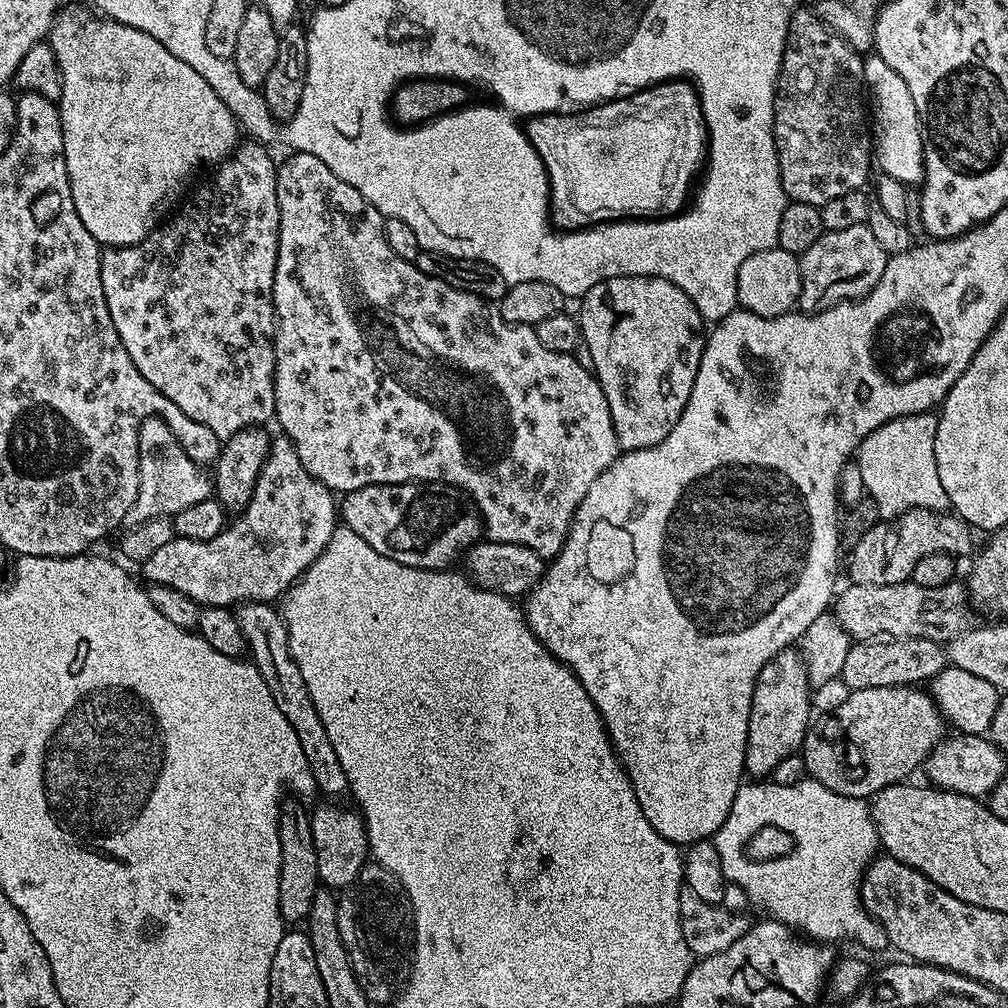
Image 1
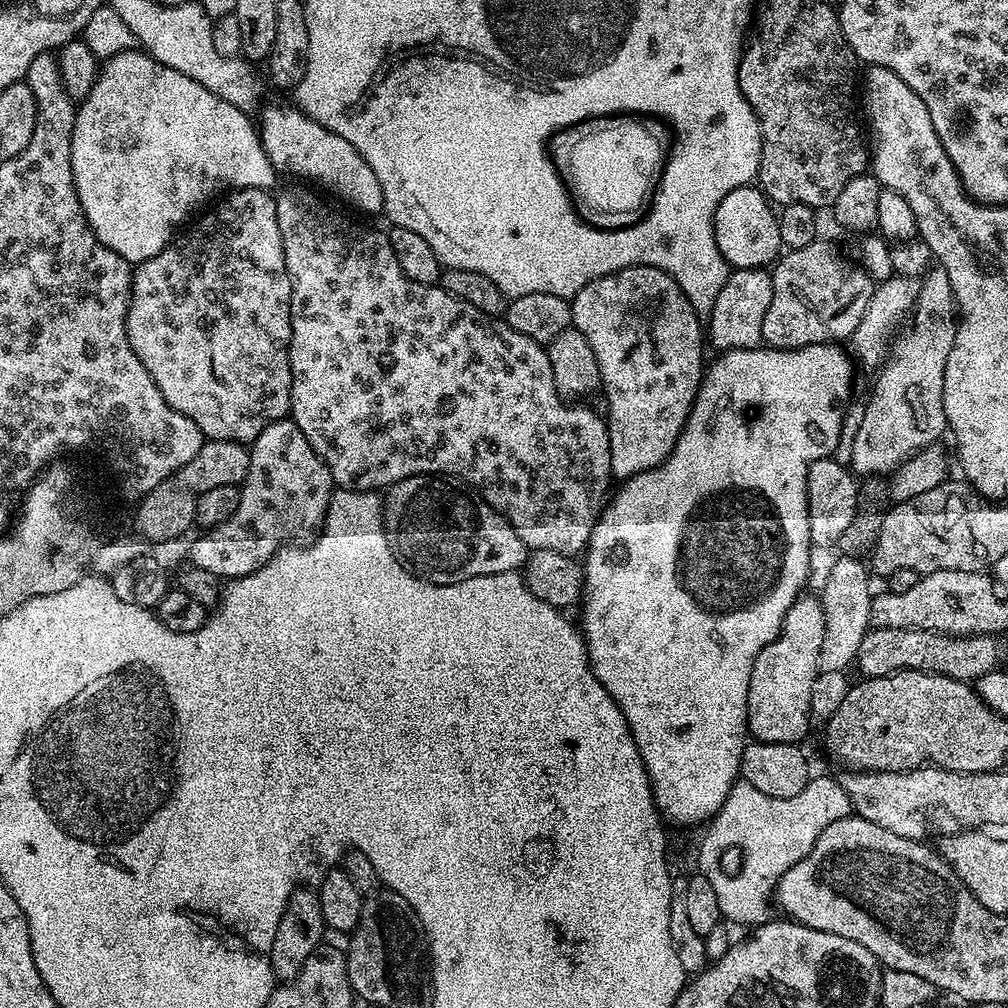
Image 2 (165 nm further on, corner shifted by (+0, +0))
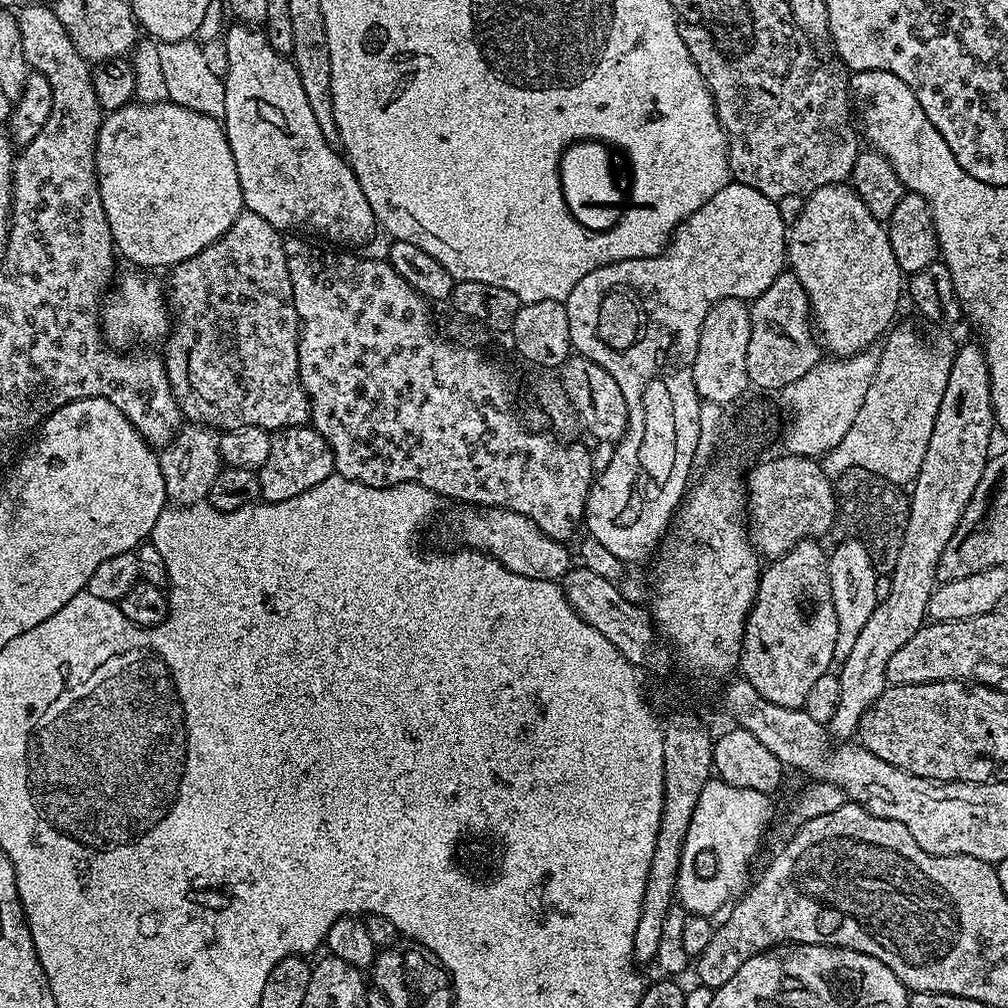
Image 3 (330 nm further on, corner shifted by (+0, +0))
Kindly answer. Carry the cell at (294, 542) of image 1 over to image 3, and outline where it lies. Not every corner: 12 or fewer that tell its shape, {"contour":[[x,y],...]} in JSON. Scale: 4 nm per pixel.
{"contour":[[311,426],[272,432],[260,500],[298,498],[334,475]]}

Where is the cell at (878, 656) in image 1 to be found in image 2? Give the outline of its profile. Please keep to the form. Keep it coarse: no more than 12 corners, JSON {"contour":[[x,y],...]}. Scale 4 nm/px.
{"contour":[[872,628],[864,678],[909,668],[975,682],[1000,660],[997,637]]}

